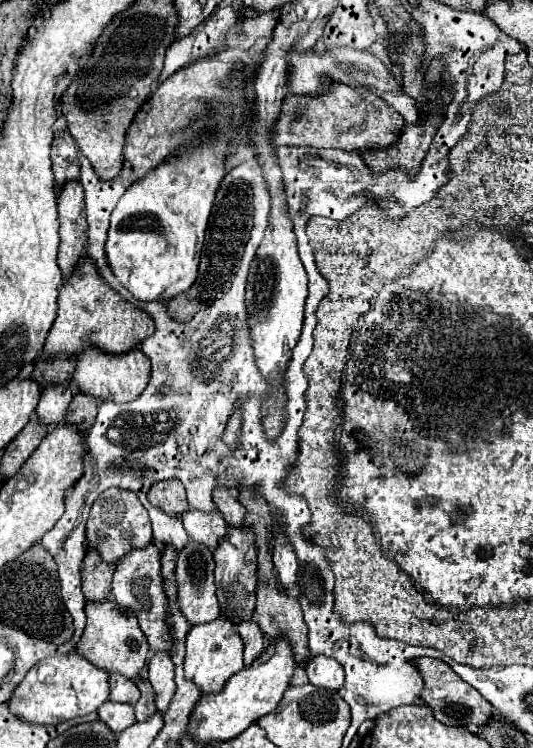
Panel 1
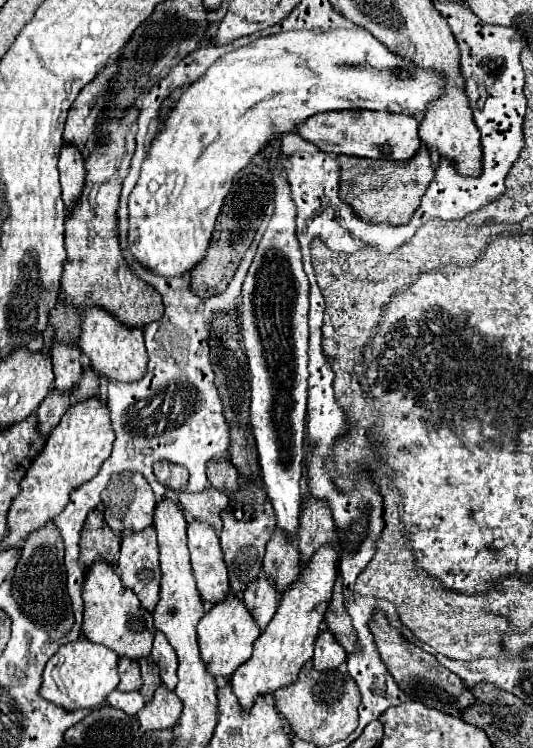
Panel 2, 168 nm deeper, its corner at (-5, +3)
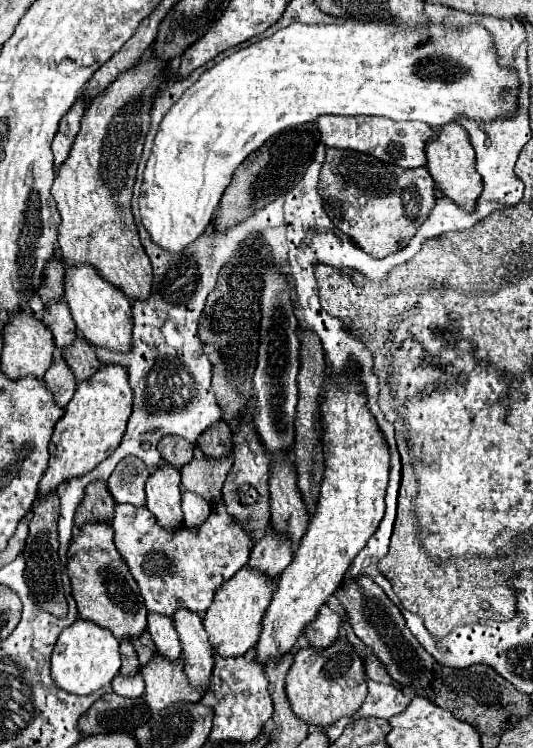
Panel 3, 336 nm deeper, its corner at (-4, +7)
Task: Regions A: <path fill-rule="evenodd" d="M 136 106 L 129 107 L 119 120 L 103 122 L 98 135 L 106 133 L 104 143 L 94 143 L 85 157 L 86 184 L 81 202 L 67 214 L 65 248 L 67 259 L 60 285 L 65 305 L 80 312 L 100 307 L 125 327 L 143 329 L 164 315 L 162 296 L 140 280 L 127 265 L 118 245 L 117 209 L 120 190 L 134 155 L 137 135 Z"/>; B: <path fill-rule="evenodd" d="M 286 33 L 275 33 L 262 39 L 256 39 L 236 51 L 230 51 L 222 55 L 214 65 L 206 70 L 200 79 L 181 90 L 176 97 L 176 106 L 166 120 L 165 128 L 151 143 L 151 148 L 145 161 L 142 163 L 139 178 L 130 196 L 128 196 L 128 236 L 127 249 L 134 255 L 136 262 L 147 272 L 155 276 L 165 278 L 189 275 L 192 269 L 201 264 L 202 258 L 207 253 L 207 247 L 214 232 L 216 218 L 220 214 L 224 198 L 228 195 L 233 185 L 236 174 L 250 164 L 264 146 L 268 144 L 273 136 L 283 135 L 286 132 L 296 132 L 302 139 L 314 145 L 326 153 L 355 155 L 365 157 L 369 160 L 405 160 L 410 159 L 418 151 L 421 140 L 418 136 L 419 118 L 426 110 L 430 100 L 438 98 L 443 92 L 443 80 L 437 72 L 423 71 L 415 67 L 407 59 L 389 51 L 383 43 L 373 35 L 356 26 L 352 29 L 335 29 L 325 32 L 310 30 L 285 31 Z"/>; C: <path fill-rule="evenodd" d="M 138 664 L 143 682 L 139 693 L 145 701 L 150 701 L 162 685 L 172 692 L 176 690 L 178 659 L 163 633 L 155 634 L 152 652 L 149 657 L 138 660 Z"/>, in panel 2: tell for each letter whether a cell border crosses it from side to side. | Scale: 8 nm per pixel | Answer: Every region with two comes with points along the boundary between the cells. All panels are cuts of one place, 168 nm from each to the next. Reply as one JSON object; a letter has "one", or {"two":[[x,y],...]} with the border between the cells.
{"A":"one","B":{"two":[[417,119],[408,114],[386,110],[334,109],[309,116],[300,122],[295,130]]},"C":{"two":[[149,657],[157,666],[158,675],[163,684]]}}

